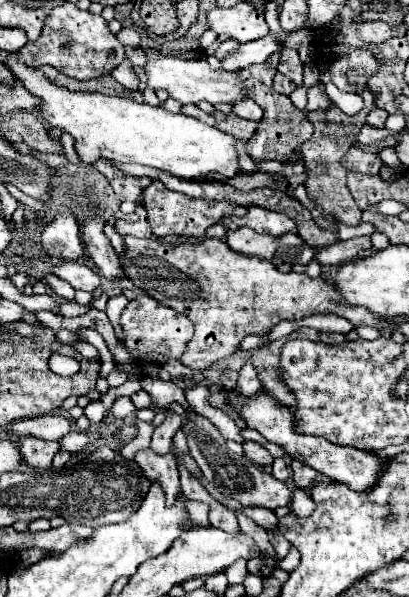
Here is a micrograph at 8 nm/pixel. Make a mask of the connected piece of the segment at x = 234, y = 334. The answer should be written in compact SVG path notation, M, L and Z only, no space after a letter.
M124 236L126 242L126 256L120 258L120 264L126 272L126 276L142 290L146 290L154 300L158 300L160 304L184 314L190 318L190 322L194 324L194 338L188 342L180 362L192 370L204 370L210 364L214 364L216 360L222 360L226 356L230 356L232 352L236 352L240 348L240 340L248 334L256 334L262 336L266 332L270 332L270 328L282 320L302 320L304 316L310 314L340 314L346 320L350 320L352 324L360 326L376 326L376 328L384 328L388 322L374 318L366 308L358 306L342 306L342 304L334 304L332 300L338 298L334 286L322 278L308 278L306 274L296 274L296 272L288 272L282 274L278 272L278 268L274 268L270 262L260 260L260 258L250 258L244 254L238 254L234 250L230 250L230 246L222 240L206 240L202 244L190 246L190 244L182 244L182 246L162 246L160 242L156 242L154 238L134 238L134 236Z

